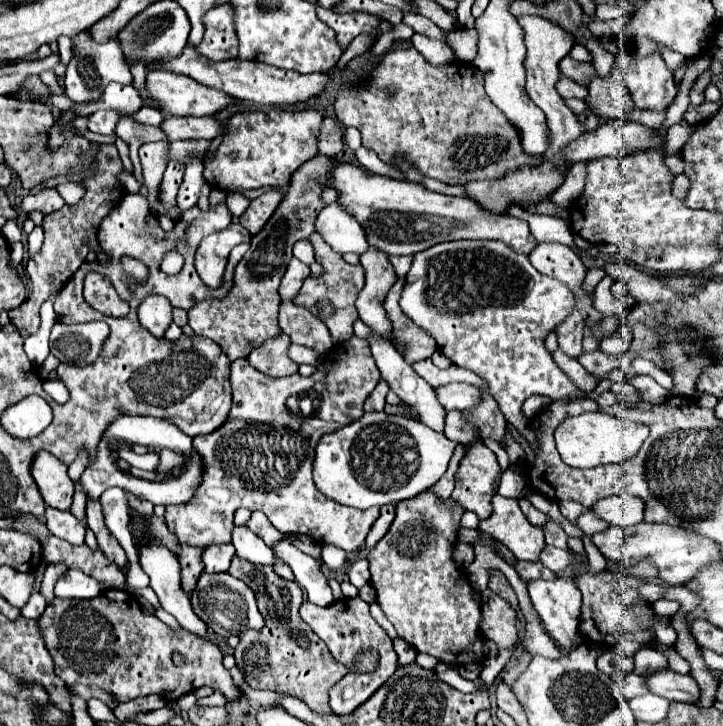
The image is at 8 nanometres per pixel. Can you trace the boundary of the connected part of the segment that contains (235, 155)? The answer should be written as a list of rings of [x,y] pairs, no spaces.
[[[316,110],[304,112],[248,112],[234,114],[228,120],[228,134],[214,156],[204,156],[206,180],[226,192],[256,190],[262,186],[284,186],[296,168],[316,156],[316,136],[322,124],[322,114]]]

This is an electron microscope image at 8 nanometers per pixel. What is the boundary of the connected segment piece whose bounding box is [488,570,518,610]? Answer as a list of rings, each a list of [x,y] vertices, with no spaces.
[[[494,570],[494,572],[490,574],[488,586],[490,586],[490,590],[492,590],[492,592],[496,592],[496,594],[500,594],[504,600],[508,600],[508,602],[510,602],[510,606],[512,606],[514,610],[518,610],[516,594],[514,594],[512,586],[508,584],[508,580],[506,580],[506,576],[504,576],[502,572],[496,572],[496,570]]]

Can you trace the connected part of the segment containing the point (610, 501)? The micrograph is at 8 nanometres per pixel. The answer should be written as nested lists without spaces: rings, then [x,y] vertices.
[[[630,494],[602,498],[590,510],[598,518],[614,526],[632,526],[644,518],[644,502]]]

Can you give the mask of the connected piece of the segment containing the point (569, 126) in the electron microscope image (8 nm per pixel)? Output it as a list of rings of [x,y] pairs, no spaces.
[[[518,16],[518,22],[524,30],[524,42],[526,42],[526,58],[524,58],[526,92],[532,98],[532,102],[546,114],[548,128],[550,128],[550,148],[548,150],[560,152],[560,150],[564,150],[564,146],[568,142],[572,142],[574,138],[580,138],[586,132],[586,128],[578,122],[576,114],[572,110],[568,110],[562,96],[556,92],[556,82],[560,78],[558,62],[572,50],[576,40],[570,32],[566,32],[558,24],[554,24],[546,18],[540,18],[540,16]]]

